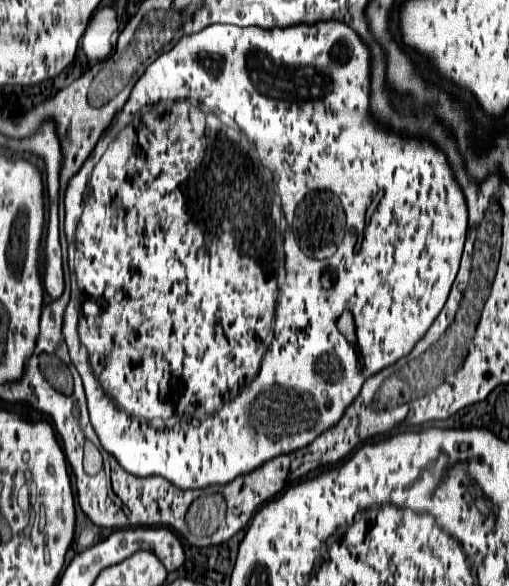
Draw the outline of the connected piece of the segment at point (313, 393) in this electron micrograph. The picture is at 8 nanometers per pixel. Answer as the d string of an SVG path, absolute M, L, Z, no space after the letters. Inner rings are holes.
M319 21L315 25L293 25L293 27L275 27L275 29L261 29L261 27L235 27L235 25L209 25L207 29L199 31L199 33L193 33L193 35L183 35L175 47L167 53L161 53L151 65L147 65L143 77L139 77L139 81L135 83L133 91L131 91L131 97L127 99L127 103L123 105L123 109L115 115L115 121L111 123L111 126L101 136L94 151L84 162L83 167L79 173L75 173L75 177L71 177L69 185L65 193L65 222L64 230L69 246L77 247L75 249L75 255L68 255L68 263L70 268L75 268L75 277L72 277L71 283L71 297L65 313L63 313L63 337L65 337L65 343L69 347L69 353L71 353L71 363L77 365L77 371L83 379L83 385L85 385L85 395L87 395L87 407L89 407L89 417L91 417L91 425L103 445L103 449L113 455L117 459L117 463L131 475L135 477L151 477L151 475L161 475L165 477L167 481L171 481L175 487L179 489L201 489L201 487L209 487L209 485L227 485L231 483L235 477L243 475L243 473L251 473L255 469L259 469L259 465L267 463L271 457L279 457L281 453L293 453L295 449L303 449L303 445L311 445L311 441L315 441L315 437L319 437L321 433L325 433L327 429L331 429L331 425L339 423L339 417L343 417L343 413L347 411L347 405L351 405L351 401L355 401L355 397L359 395L359 389L363 387L363 381L367 381L367 377L373 377L375 373L379 373L381 369L397 363L401 357L409 355L411 349L415 347L415 343L429 331L429 327L433 325L433 321L437 319L437 315L441 313L447 297L449 297L449 291L451 291L451 285L455 281L455 275L457 275L457 269L459 269L459 261L461 261L461 253L463 253L463 243L465 243L465 233L467 233L467 205L465 205L465 197L459 189L459 185L455 183L453 175L451 175L451 167L445 159L445 155L435 149L433 145L425 143L425 141L417 141L417 139L403 139L391 131L383 131L367 113L369 109L369 51L367 47L361 43L361 39L357 37L357 33L347 27L345 23L339 23L339 21ZM383 191L383 201L379 201L375 213L371 215L369 223L367 223L367 211L371 207L371 203L375 201L377 193ZM283 213L285 213L285 219L289 223L289 229L291 233L285 235L285 249L283 249L283 227L281 227L281 221L283 221ZM285 253L287 253L287 279L285 279L285 285L277 287L277 281L279 277L283 277L285 273ZM345 309L351 309L353 315L355 315L355 323L357 323L357 347L363 355L363 365L357 365L357 355L355 355L355 349L349 347L347 339L339 333L337 329L337 319L341 317L341 313ZM271 325L273 325L273 343L271 347L265 345L265 339L269 337L271 333Z

